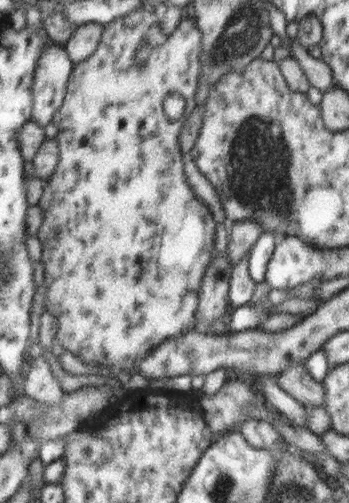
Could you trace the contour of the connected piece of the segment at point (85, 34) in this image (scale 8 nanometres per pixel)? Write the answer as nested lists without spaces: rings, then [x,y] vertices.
[[[88,22],[72,31],[72,35],[68,37],[68,41],[63,46],[72,65],[82,62],[92,54],[100,40],[102,29],[103,24]]]

